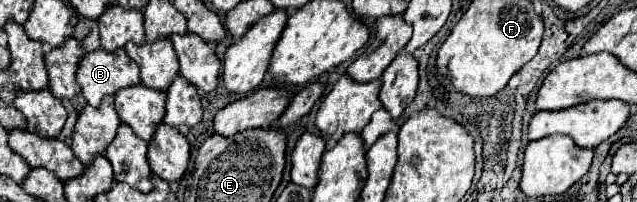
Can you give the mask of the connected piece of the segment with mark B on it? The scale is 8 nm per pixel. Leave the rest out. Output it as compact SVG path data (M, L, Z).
M102 47L80 57L76 79L86 103L92 107L98 107L100 99L104 95L114 95L116 89L140 83L138 65L126 55L124 49L108 53Z

